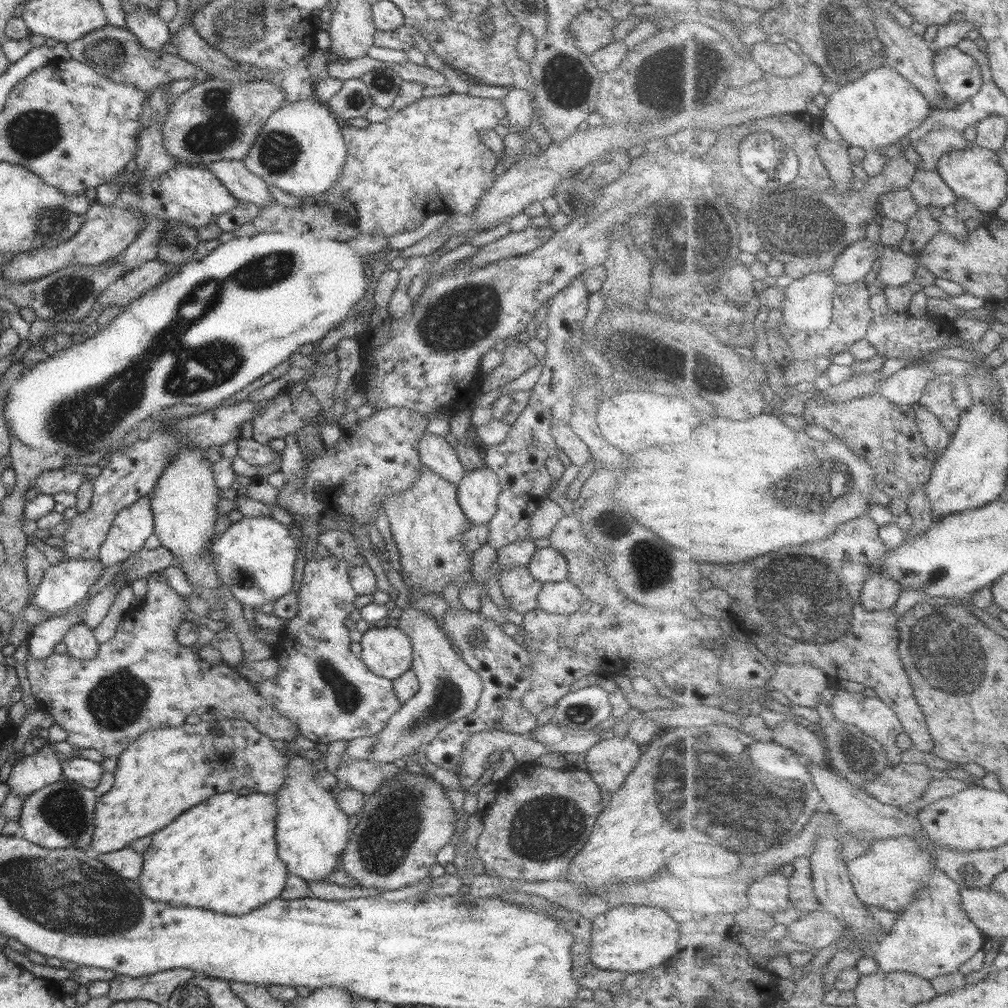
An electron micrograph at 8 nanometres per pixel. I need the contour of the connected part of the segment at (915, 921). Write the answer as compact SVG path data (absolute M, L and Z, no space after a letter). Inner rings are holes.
M936 869L930 877L927 887L915 896L910 906L907 906L897 918L896 926L882 945L873 954L875 960L884 972L911 972L927 979L935 979L951 975L961 970L961 966L972 960L977 952L985 948L986 935L983 930L967 915L963 907L962 885L951 877L949 870Z

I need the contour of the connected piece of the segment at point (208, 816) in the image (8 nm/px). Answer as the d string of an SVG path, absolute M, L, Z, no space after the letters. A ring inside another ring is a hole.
M224 792L216 794L208 798L206 802L190 808L188 812L184 812L176 822L172 822L170 826L165 826L151 834L152 842L148 850L143 855L143 869L137 878L138 884L141 886L142 892L152 900L160 900L160 902L168 902L168 904L192 904L192 906L200 906L200 908L212 908L214 912L224 912L229 915L240 915L244 912L252 912L252 909L258 908L261 904L266 904L269 900L281 896L284 890L287 877L286 863L280 860L278 856L278 847L276 842L276 817L277 817L276 795L266 795L260 793L248 794L248 796L240 796L236 792Z

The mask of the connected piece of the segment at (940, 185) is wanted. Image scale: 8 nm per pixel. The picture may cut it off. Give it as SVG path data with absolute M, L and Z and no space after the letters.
M916 170L916 177L908 188L914 194L916 204L921 207L934 206L944 208L958 202L956 192L948 186L938 171Z

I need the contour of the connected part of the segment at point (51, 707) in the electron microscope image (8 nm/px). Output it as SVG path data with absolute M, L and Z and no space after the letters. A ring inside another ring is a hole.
M162 573L148 575L147 582L144 603L134 606L124 615L114 636L108 642L99 644L100 648L91 660L73 659L68 653L56 652L44 660L36 660L28 653L25 665L32 693L48 716L52 716L56 725L68 734L66 741L78 748L94 748L105 759L117 758L140 734L154 729L180 727L185 724L188 716L200 717L203 714L212 714L223 722L246 720L256 731L274 742L292 741L300 736L298 727L278 711L274 711L244 677L237 672L230 672L223 664L211 664L203 660L199 650L179 643L177 630L190 608L184 597L168 585Z

